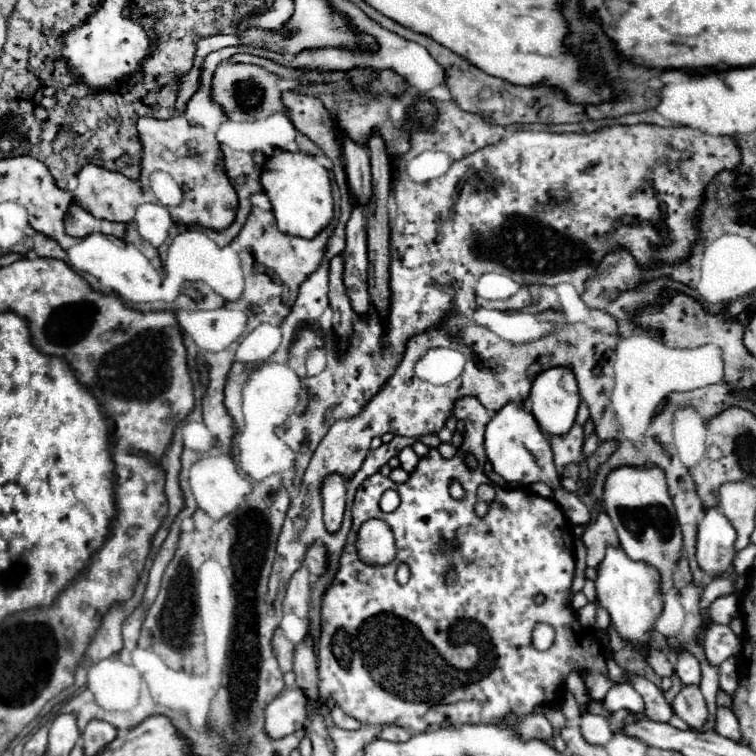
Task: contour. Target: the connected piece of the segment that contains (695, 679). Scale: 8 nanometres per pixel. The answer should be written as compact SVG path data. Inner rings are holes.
M681 651L681 653L679 653L677 675L679 675L679 679L681 679L683 685L699 685L699 683L701 683L699 661L697 661L689 651Z

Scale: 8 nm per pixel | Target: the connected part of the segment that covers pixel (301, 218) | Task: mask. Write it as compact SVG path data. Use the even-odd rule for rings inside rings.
M273 151L265 157L261 185L267 193L279 231L295 237L313 239L333 217L333 197L331 181L325 167L321 167L315 157L301 151Z

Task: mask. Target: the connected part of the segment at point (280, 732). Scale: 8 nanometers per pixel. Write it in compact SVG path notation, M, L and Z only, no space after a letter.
M300 689L283 691L265 707L265 733L271 739L281 739L305 727L307 717L309 707L303 692Z

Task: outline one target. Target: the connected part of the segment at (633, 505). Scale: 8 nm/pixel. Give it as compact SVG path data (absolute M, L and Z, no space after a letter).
M623 465L613 469L605 479L601 509L611 517L627 557L657 567L661 573L661 591L667 593L671 587L671 569L681 557L681 529L665 471L657 465Z

